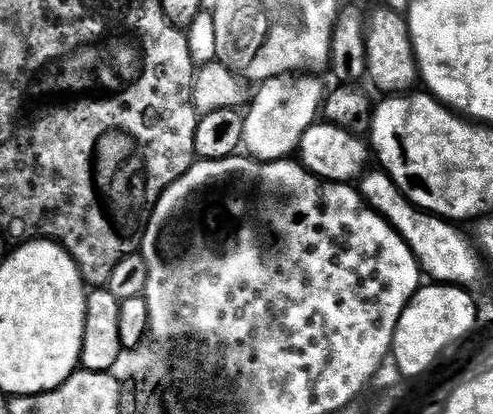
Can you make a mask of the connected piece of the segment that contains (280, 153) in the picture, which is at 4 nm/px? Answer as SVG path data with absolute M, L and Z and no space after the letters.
M313 74L277 75L274 79L266 80L253 92L245 112L246 119L244 115L241 124L241 142L253 158L263 161L284 159L297 152L302 135L314 126L322 110L324 86L320 80L313 79L310 75Z

